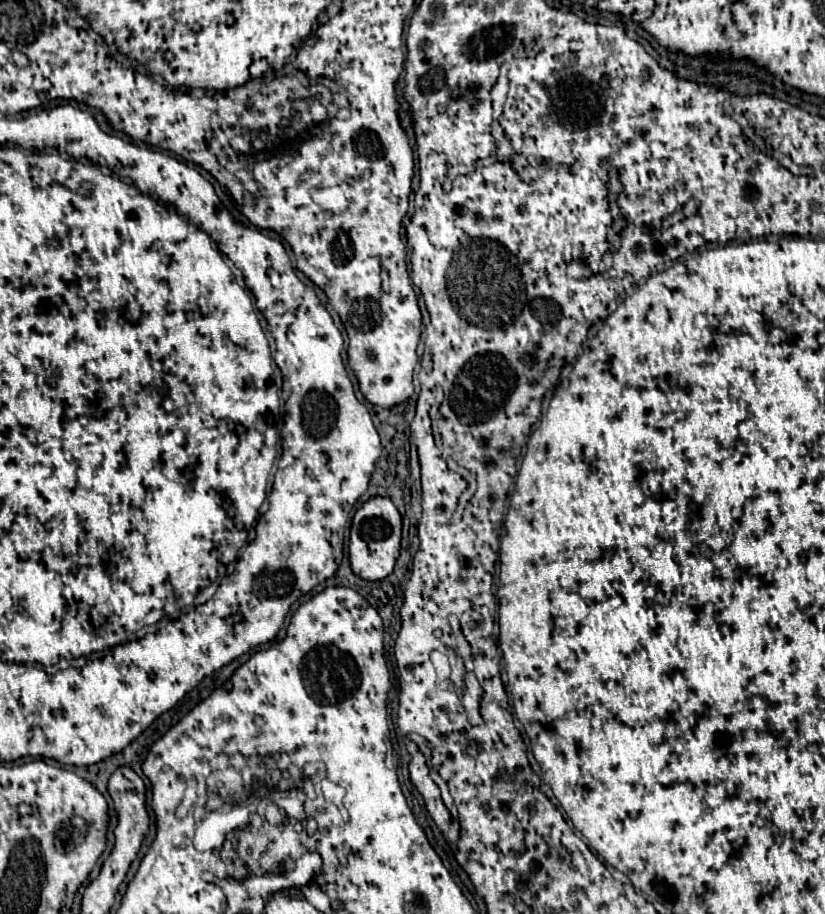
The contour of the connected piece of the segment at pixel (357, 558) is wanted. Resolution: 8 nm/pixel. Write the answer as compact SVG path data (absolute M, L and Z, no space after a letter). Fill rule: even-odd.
M369 498L353 516L349 538L349 560L353 572L363 580L383 580L393 572L401 548L401 514L389 498Z

